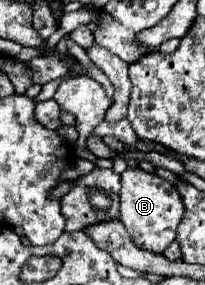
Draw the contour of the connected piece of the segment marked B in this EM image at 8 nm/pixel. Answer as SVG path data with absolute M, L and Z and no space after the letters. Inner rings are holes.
M140 167L122 173L120 189L120 221L124 223L128 235L140 249L162 253L174 239L176 229L184 217L182 197L176 187L154 173L146 173Z

